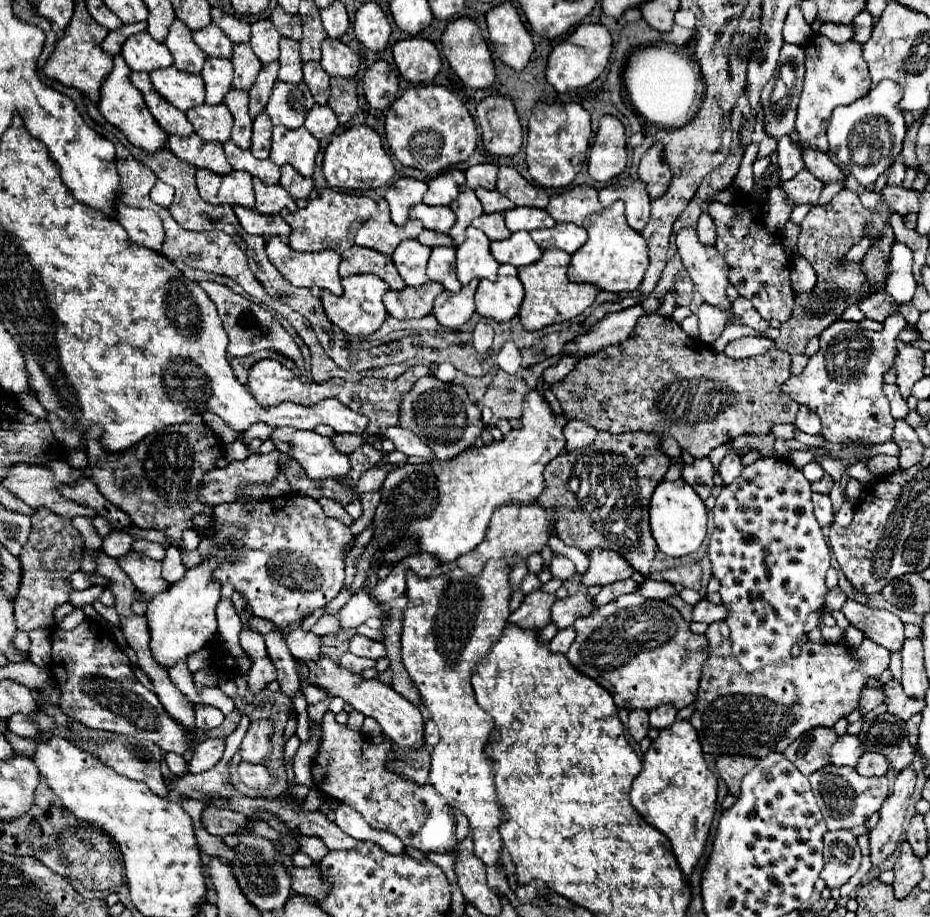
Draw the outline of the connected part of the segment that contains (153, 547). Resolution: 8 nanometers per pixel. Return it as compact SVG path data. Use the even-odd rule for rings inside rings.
M139 539L139 541L133 543L133 549L139 551L139 553L149 555L149 557L155 559L155 561L163 561L163 559L165 559L165 547L163 547L161 543L151 543L151 541Z

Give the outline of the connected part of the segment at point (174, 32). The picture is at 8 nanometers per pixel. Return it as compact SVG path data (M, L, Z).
M175 19L171 29L169 29L169 35L165 39L165 45L169 47L171 55L173 55L173 65L179 69L179 71L187 71L187 73L201 73L203 69L203 63L205 63L205 53L193 43L193 37L191 37L191 29Z

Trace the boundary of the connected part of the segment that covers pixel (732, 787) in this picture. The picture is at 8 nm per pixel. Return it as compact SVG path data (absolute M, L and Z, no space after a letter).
M723 755L717 759L717 771L721 779L727 783L727 789L731 795L739 795L739 783L741 779L755 767L757 759L743 757L743 755Z

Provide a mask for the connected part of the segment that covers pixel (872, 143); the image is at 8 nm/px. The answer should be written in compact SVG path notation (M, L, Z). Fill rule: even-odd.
M885 79L869 95L857 99L855 103L841 105L833 111L831 123L827 129L829 151L835 153L837 161L851 169L851 175L857 177L861 185L871 185L877 177L901 155L901 145L907 127L903 127L903 113L897 107L901 101L901 87Z

